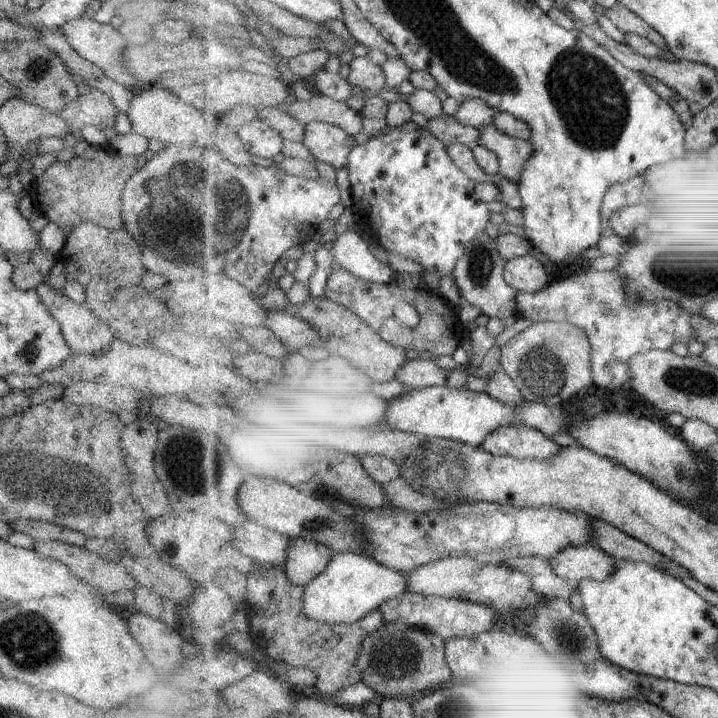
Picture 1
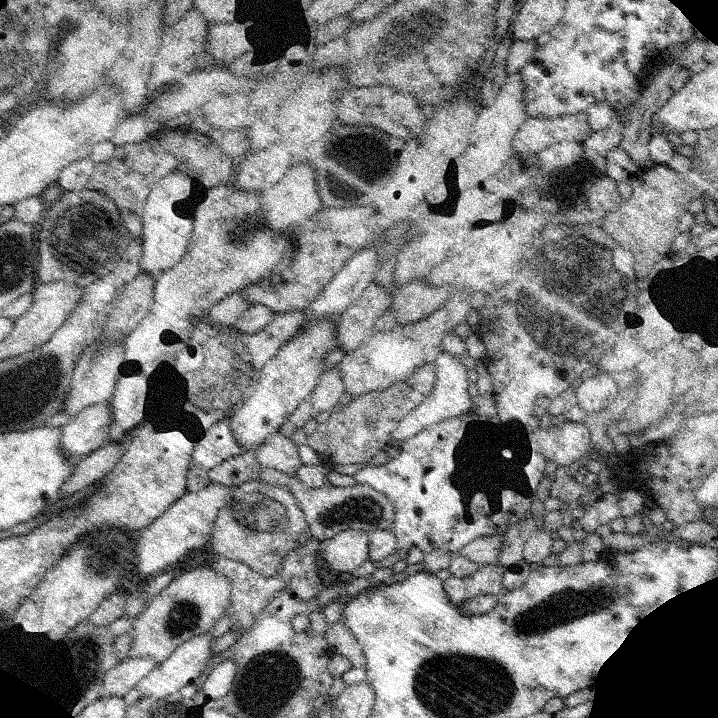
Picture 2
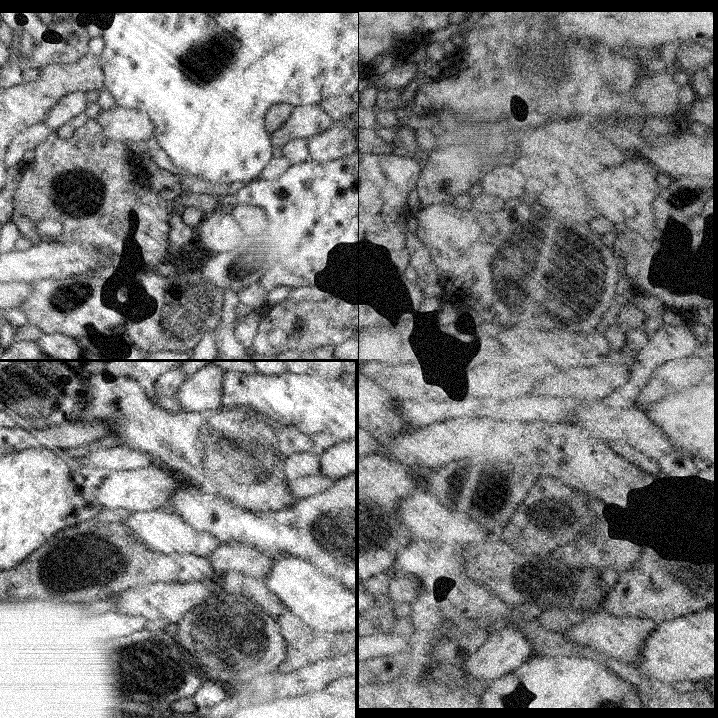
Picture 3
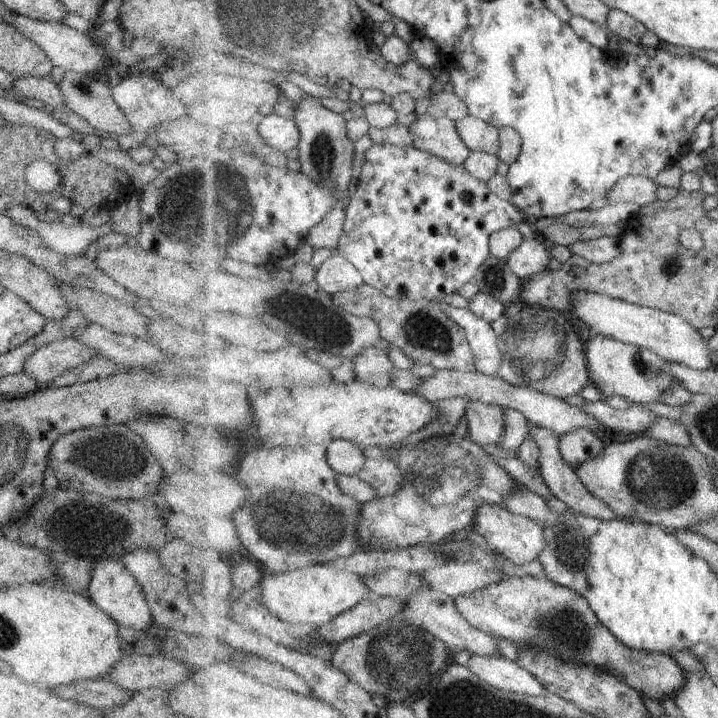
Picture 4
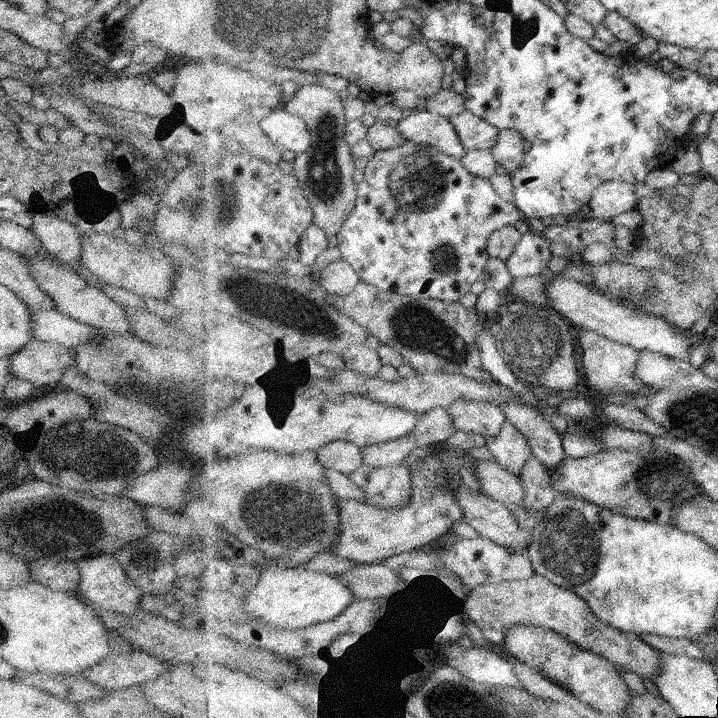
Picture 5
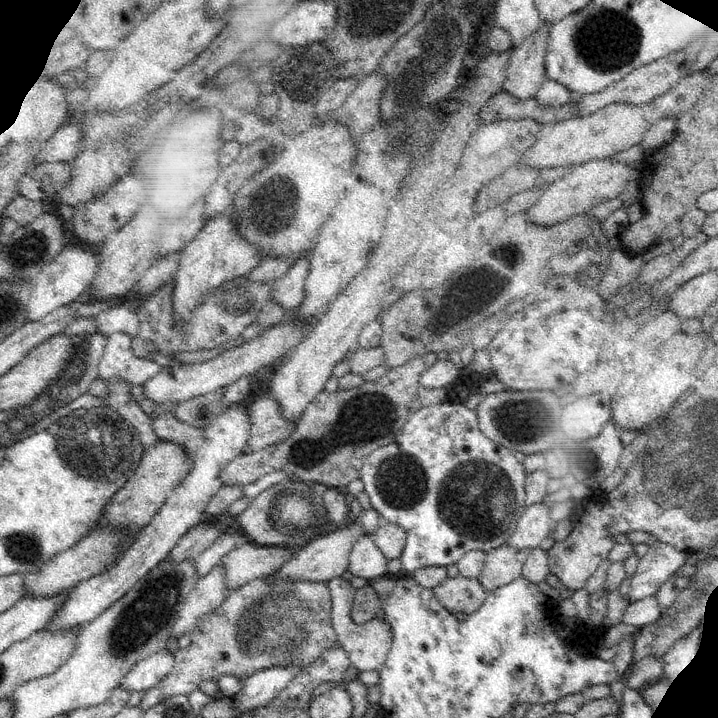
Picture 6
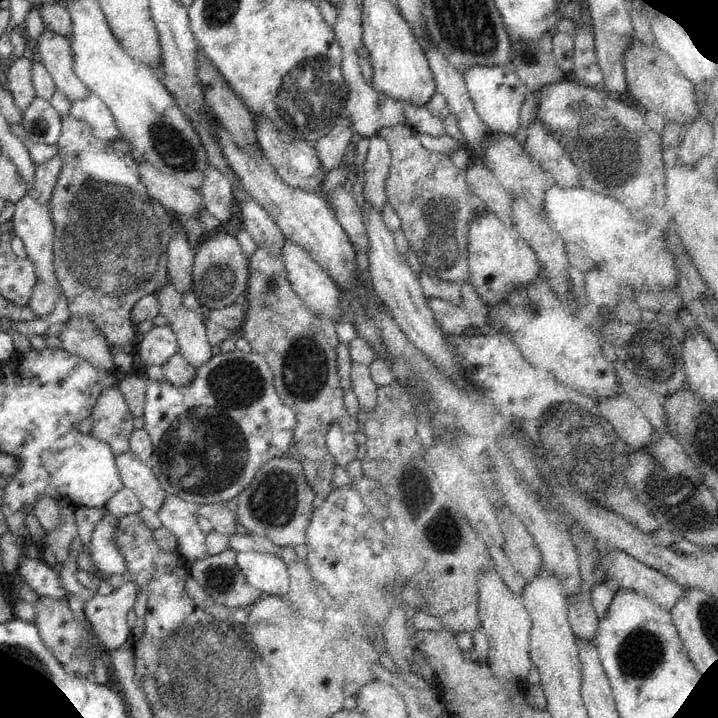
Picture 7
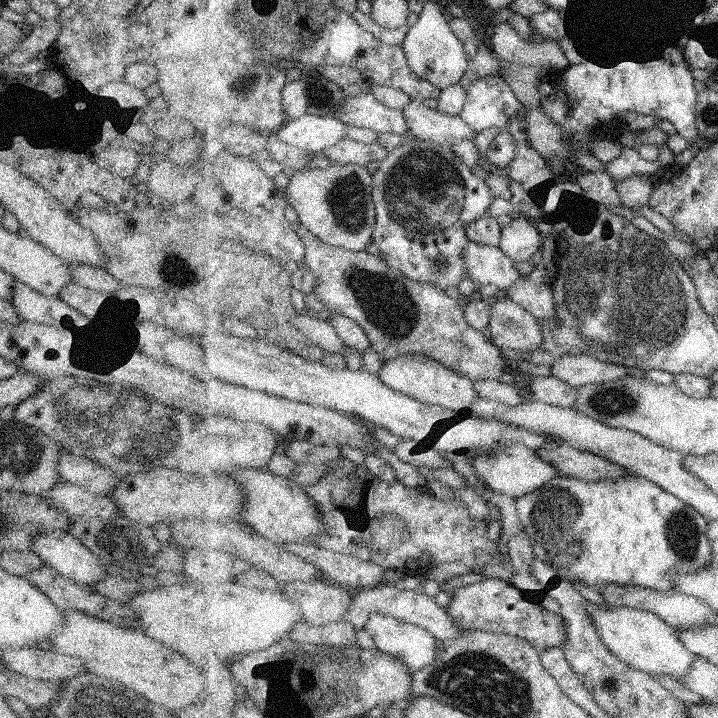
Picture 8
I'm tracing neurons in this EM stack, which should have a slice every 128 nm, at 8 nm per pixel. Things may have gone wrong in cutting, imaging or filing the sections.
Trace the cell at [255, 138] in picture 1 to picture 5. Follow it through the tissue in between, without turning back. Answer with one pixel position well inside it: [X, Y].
[289, 133]

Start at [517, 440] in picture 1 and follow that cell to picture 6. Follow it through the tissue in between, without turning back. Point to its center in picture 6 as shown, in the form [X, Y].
[267, 428]

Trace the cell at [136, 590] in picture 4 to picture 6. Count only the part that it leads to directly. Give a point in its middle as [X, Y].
[309, 21]

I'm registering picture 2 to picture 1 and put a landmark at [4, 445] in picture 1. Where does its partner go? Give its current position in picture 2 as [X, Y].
[468, 10]

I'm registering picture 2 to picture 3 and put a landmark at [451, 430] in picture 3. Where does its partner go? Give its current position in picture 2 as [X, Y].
[377, 234]

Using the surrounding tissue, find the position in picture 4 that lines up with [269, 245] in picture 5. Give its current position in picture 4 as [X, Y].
[269, 245]

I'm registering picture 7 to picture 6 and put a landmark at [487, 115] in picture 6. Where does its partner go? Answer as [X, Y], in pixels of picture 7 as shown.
[582, 521]

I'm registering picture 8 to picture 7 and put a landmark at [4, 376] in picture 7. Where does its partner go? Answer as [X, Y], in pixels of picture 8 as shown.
[625, 124]

